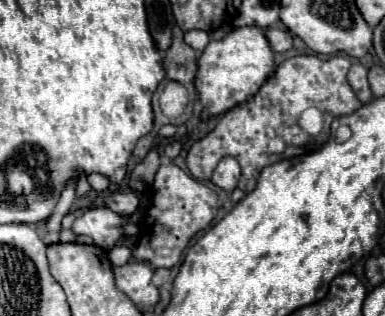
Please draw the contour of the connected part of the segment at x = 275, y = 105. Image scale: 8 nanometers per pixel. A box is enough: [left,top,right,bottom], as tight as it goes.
[187,54,361,192]

